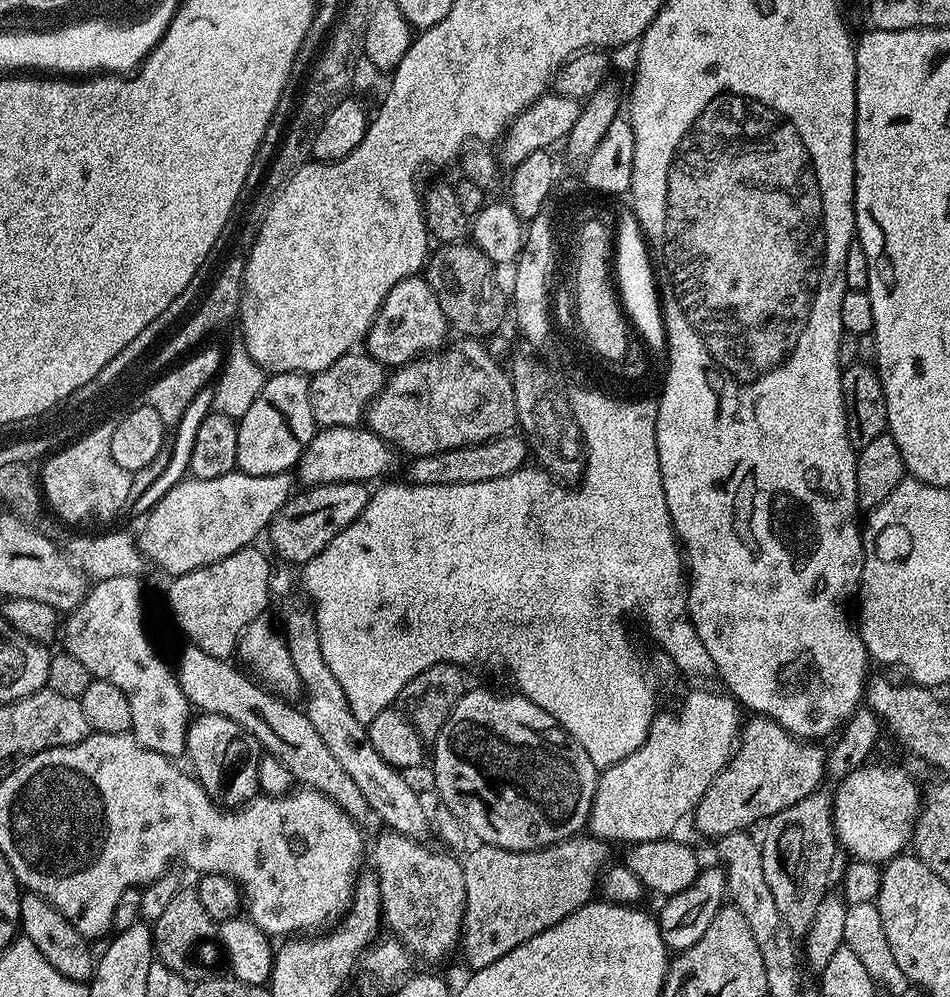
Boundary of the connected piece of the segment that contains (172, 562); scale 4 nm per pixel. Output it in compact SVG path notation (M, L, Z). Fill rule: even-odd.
M239 470L222 474L222 478L180 480L153 506L152 513L145 518L144 533L139 533L138 536L140 551L162 571L169 572L169 577L172 578L193 572L202 566L210 566L222 558L230 558L230 554L255 545L259 536L261 539L262 533L278 514L280 507L293 495L292 480L294 484L291 471L255 476Z

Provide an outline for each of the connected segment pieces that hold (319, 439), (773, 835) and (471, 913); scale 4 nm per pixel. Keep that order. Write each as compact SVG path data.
M334 426L320 428L314 439L304 448L298 465L301 485L345 484L346 482L379 481L392 468L394 449L381 436L375 436L367 426Z
M821 786L812 792L806 798L802 798L802 802L794 802L794 806L786 806L786 810L778 810L778 814L774 814L769 820L763 821L764 840L759 841L759 847L762 856L762 867L766 876L767 885L770 886L770 893L774 894L775 905L778 906L778 912L782 916L782 920L789 930L792 931L793 937L803 938L807 936L810 926L814 922L814 914L818 914L818 906L822 906L825 896L829 895L828 879L832 876L832 867L836 864L836 852L838 853L838 841L836 838L836 822L834 819L834 796L831 791L827 792L827 787Z
M577 834L570 837L569 840L563 840L562 842L551 844L545 848L532 848L529 852L506 850L505 848L496 847L495 844L480 844L476 846L476 849L474 849L468 857L463 857L464 877L466 878L466 910L464 911L462 953L464 952L464 960L469 964L469 969L485 968L486 966L490 966L490 962L498 962L498 958L502 958L502 954L510 954L510 950L514 950L514 946L522 946L522 942L534 938L534 934L538 934L542 930L546 930L550 926L562 922L562 918L574 914L574 910L578 910L583 904L589 903L597 891L598 881L606 867L606 861L604 861L604 859L608 856L608 848L609 845L597 836Z

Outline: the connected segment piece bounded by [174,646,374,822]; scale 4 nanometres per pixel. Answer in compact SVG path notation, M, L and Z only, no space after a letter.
M191 646L185 649L180 661L175 661L174 671L182 686L182 694L186 694L193 709L200 708L196 710L238 722L238 726L247 730L267 755L278 758L278 762L290 770L293 781L326 794L357 822L373 819L373 810L366 798L362 798L362 790L358 790L358 785L352 781L350 774L346 774L346 769L336 761L326 742L322 742L318 730L314 730L304 711L297 705L295 708L294 705L287 704L282 697L259 688L254 681L239 672L232 662L219 660L214 658L214 654L206 654L204 650Z

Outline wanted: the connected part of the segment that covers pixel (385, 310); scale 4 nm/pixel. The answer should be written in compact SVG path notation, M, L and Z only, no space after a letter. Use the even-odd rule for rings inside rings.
M420 274L407 276L394 285L390 294L386 294L368 331L366 351L379 364L395 370L425 354L440 351L449 339L448 332L448 319L442 306L438 306L438 298L427 279Z

